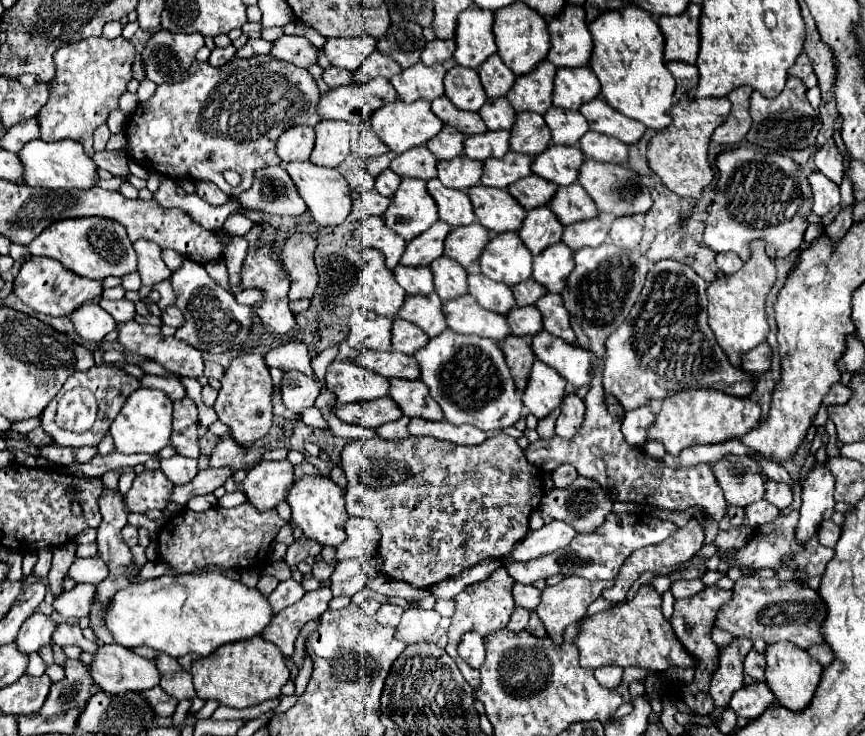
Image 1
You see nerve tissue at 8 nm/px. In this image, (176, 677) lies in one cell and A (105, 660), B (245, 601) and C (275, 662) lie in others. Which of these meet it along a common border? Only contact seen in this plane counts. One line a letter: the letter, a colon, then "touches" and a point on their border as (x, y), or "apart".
A: touches (149, 660)
B: touches (156, 650)
C: touches (192, 682)

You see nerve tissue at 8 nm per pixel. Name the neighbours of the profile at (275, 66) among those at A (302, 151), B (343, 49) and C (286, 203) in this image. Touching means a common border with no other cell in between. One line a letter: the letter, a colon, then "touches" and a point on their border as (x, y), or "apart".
A: touches (281, 135)
B: apart
C: touches (254, 176)

